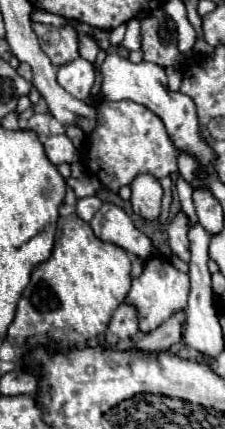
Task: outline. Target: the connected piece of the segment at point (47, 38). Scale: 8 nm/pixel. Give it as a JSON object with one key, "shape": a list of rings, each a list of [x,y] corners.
{"shape":[[[34,23],[32,27],[38,35],[42,51],[50,57],[50,61],[56,67],[68,65],[68,63],[72,63],[74,59],[80,57],[80,51],[78,51],[80,41],[78,41],[78,33],[72,25],[52,27],[52,25]]]}

